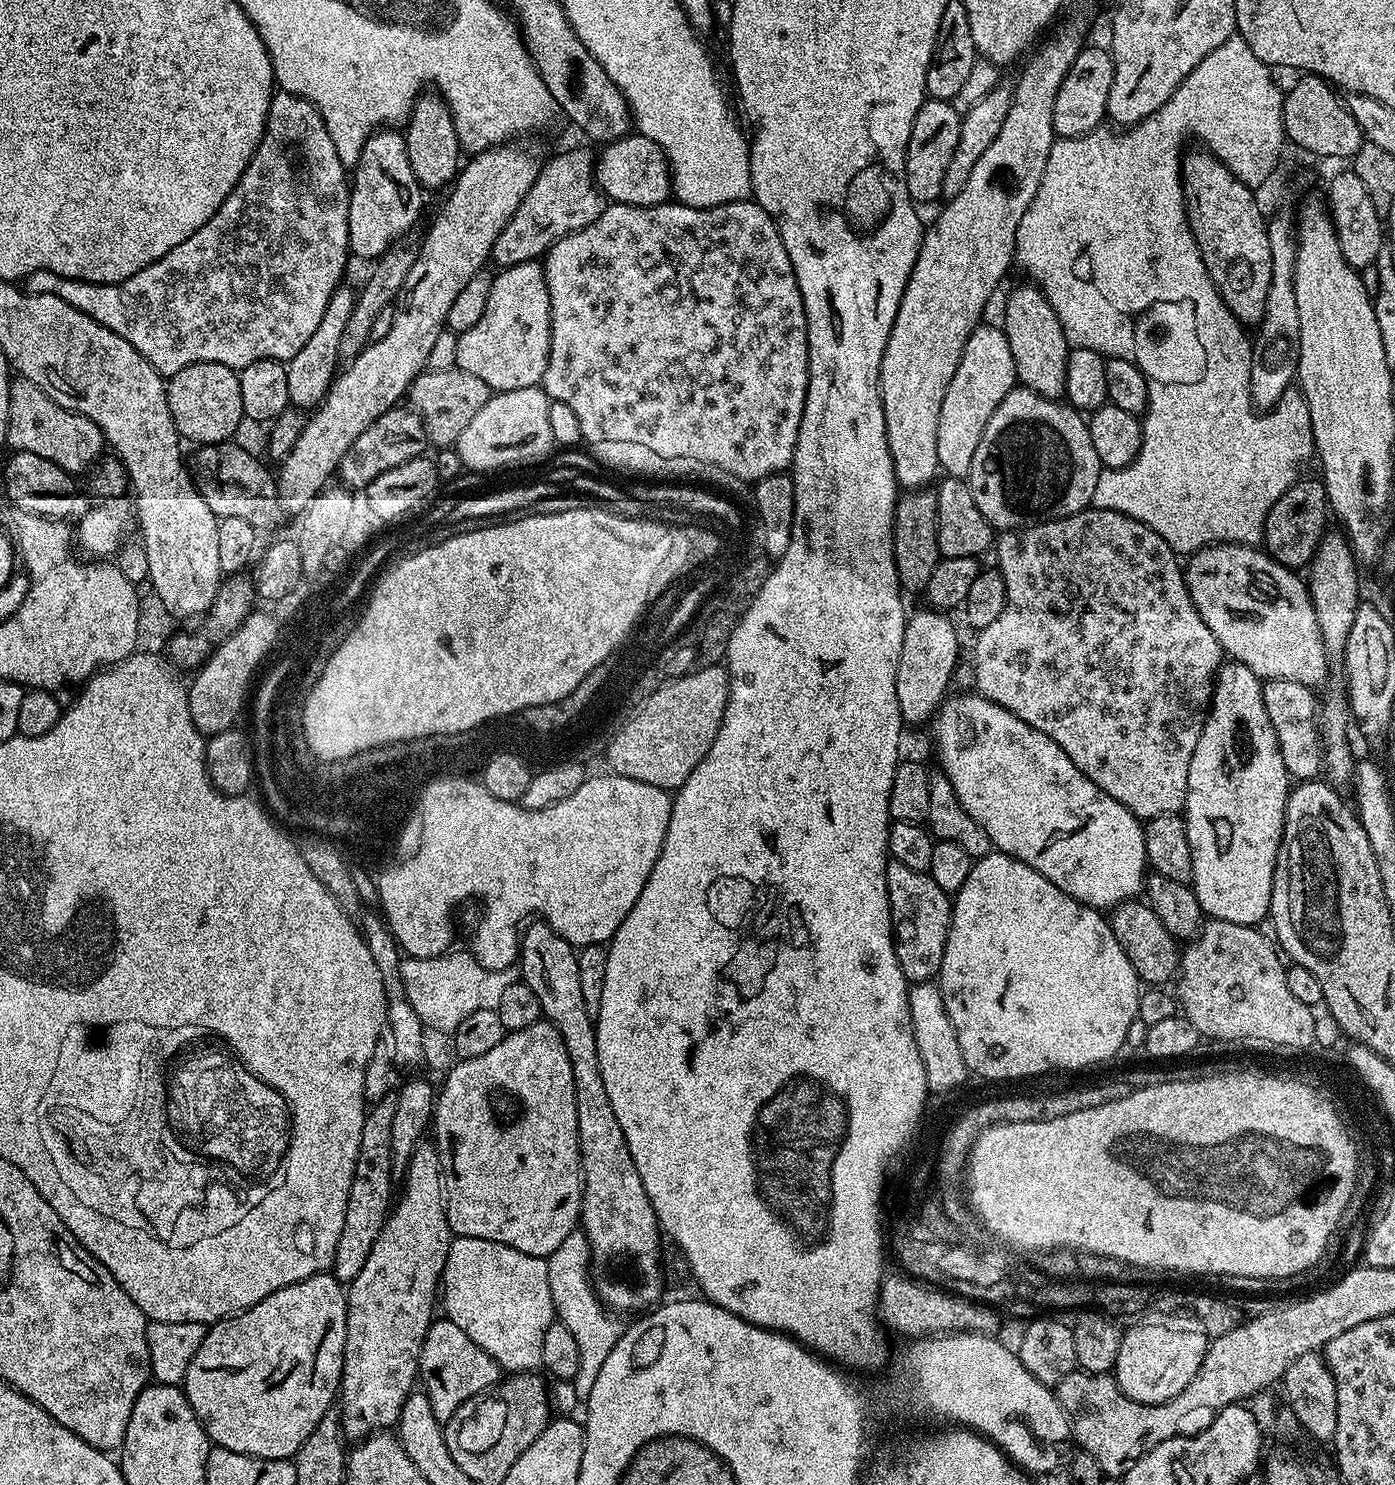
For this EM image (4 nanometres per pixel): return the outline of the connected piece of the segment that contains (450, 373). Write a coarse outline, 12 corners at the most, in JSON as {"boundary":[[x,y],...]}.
{"boundary":[[458,367],[413,380],[411,407],[437,449],[455,445],[492,389]]}

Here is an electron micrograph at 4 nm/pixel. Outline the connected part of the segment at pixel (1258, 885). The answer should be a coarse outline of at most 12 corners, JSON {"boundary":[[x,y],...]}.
{"boundary":[[1221,663],[1183,811],[1205,917],[1260,926],[1290,777]]}

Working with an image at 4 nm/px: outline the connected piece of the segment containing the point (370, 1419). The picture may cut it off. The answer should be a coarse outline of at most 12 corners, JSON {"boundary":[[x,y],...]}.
{"boundary":[[417,1146],[346,1288],[343,1435],[391,1429],[454,1237]]}

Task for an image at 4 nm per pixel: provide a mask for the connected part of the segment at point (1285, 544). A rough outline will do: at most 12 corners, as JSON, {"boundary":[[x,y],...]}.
{"boundary":[[1301,478],[1270,506],[1263,547],[1311,565],[1329,527],[1323,479]]}

